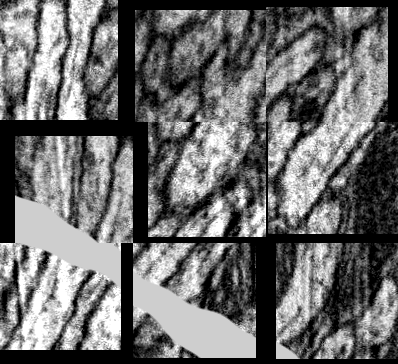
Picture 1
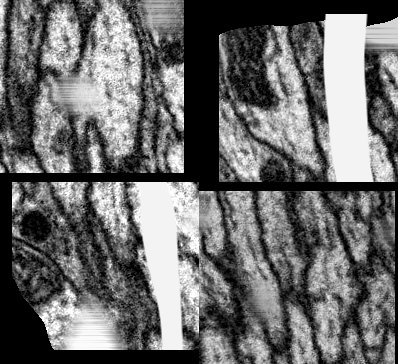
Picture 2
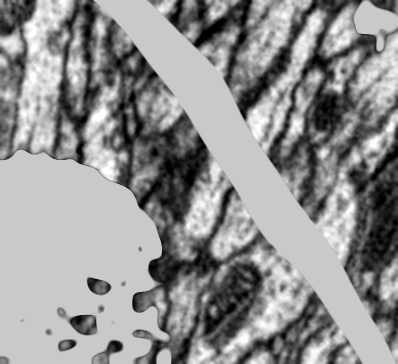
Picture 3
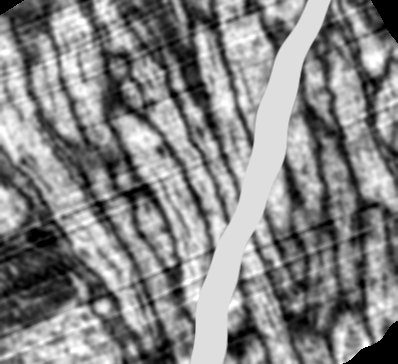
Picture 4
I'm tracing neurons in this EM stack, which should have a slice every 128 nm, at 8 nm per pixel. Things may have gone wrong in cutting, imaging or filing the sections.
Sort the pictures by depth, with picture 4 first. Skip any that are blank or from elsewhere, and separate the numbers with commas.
4, 2, 3, 1

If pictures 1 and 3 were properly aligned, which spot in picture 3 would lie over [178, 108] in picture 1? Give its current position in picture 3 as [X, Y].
[156, 119]

